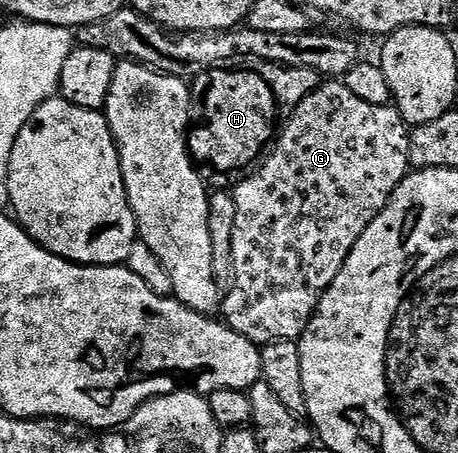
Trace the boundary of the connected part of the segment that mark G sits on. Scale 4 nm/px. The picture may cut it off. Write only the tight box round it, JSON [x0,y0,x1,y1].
[223,79,411,347]

